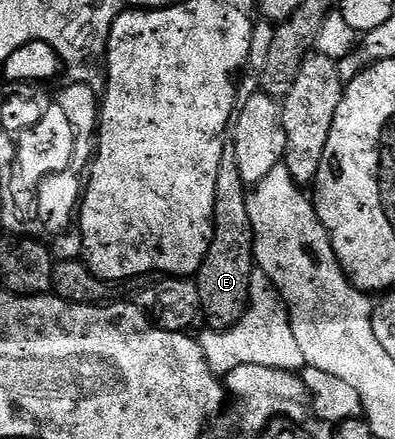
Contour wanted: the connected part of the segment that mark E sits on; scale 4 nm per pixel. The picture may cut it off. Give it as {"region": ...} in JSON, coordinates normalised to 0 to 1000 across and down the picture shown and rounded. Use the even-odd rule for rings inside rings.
{"region":[[[592,349],[567,351],[559,385],[549,394],[544,528],[534,542],[529,576],[499,620],[509,667],[509,718],[544,745],[592,747],[635,688],[635,622],[648,615],[651,601],[646,524],[625,474],[628,451],[630,426],[615,415],[600,385],[600,358]]]}

